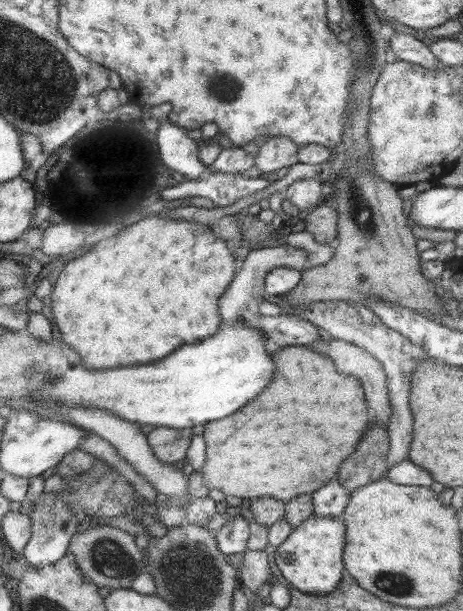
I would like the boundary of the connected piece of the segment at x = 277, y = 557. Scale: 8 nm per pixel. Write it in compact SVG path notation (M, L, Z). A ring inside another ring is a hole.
M313 515L300 522L286 540L275 548L274 562L284 580L288 581L294 589L309 595L324 595L338 588L343 578L344 540L345 527L340 519Z

